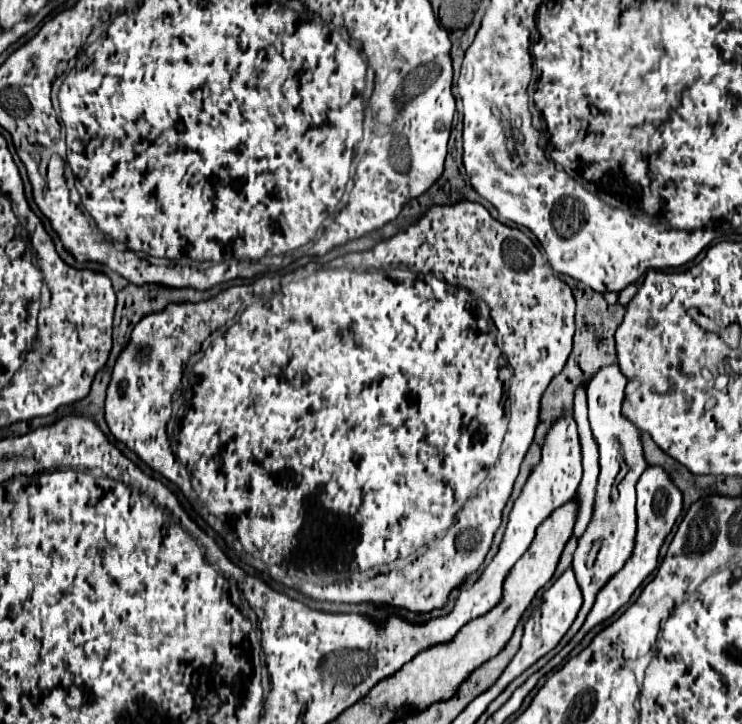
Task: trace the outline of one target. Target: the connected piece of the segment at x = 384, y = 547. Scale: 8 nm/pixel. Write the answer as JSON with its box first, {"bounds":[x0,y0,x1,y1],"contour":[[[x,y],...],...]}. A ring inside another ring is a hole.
{"bounds":[105,199,575,613],"contour":[[[461,199],[455,205],[431,205],[419,221],[407,227],[407,231],[399,231],[391,239],[377,243],[368,251],[348,253],[343,259],[349,269],[319,269],[311,275],[308,273],[305,279],[281,283],[279,289],[269,295],[265,293],[269,291],[271,283],[259,289],[247,289],[247,285],[233,285],[219,295],[201,301],[201,309],[199,303],[171,303],[167,309],[163,309],[163,313],[149,313],[147,317],[143,317],[143,321],[139,321],[139,325],[135,325],[135,329],[131,331],[131,339],[121,349],[111,371],[111,383],[107,387],[105,399],[105,421],[117,441],[125,443],[153,471],[173,481],[185,493],[185,497],[189,497],[191,505],[199,507],[199,497],[199,501],[203,503],[203,507],[209,509],[209,513],[233,519],[237,539],[243,545],[245,553],[261,559],[267,567],[277,567],[277,581],[285,587],[293,587],[317,601],[351,605],[373,603],[391,605],[413,613],[431,613],[433,609],[443,609],[447,605],[451,591],[461,587],[465,579],[481,567],[485,555],[491,549],[493,535],[501,525],[503,509],[511,497],[519,465],[533,441],[539,423],[542,395],[549,387],[551,379],[561,373],[572,351],[575,299],[571,287],[547,269],[547,263],[541,253],[537,261],[537,247],[523,231],[499,223],[489,215],[483,205],[467,199]],[[477,299],[483,299],[489,305],[491,321],[481,315]],[[243,309],[245,313],[241,313],[239,319],[225,333],[217,335],[207,345],[203,357],[189,371],[197,377],[197,381],[191,389],[191,397],[181,403],[175,415],[175,455],[165,433],[165,425],[171,419],[171,405],[181,385],[183,363],[189,359],[191,353],[201,347],[201,343],[215,329],[219,329],[225,321],[229,321],[229,317],[233,319],[237,311]]]}

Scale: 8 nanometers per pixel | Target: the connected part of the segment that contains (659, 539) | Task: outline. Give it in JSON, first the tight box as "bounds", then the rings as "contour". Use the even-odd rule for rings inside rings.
{"bounds":[585,467,683,631],"contour":[[[647,467],[645,473],[641,475],[639,483],[637,483],[637,535],[635,535],[635,549],[633,549],[631,557],[627,559],[627,563],[623,565],[623,569],[619,573],[615,573],[615,577],[611,577],[603,585],[603,589],[597,593],[595,605],[593,605],[591,613],[587,615],[587,623],[585,623],[587,631],[591,627],[595,627],[597,623],[609,619],[617,609],[621,609],[631,599],[633,591],[643,583],[643,579],[657,567],[659,549],[665,543],[665,537],[671,533],[671,527],[673,527],[675,519],[681,513],[681,507],[683,507],[683,495],[671,483],[669,475],[661,467],[655,467],[655,469]]]}

